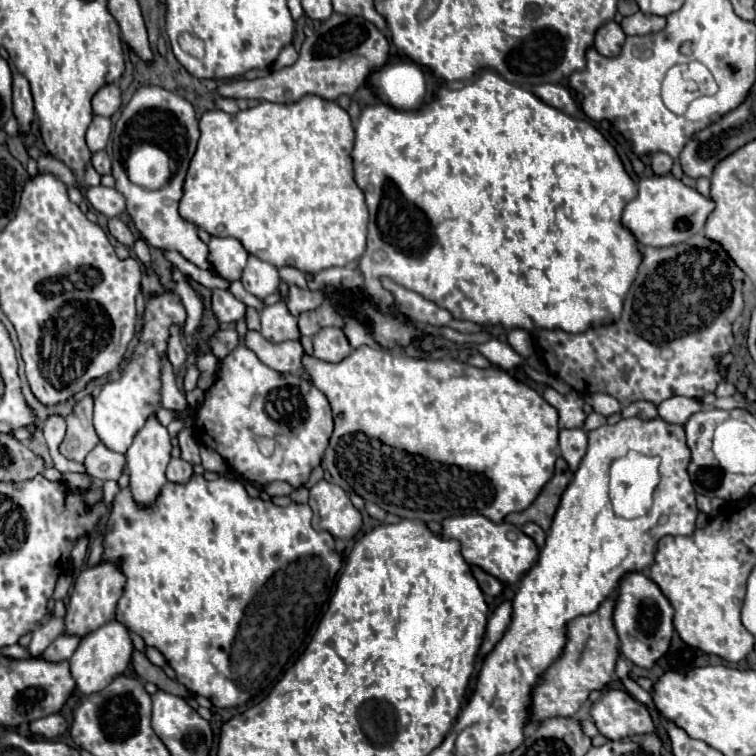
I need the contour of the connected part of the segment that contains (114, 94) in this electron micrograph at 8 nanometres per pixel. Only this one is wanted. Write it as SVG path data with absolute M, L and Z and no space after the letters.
M104 85L92 99L94 115L114 115L122 105L122 91L118 85Z

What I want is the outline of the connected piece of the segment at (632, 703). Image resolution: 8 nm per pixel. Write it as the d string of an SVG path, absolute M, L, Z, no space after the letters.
M620 689L604 691L598 703L592 705L590 715L598 731L612 741L656 731L648 707Z

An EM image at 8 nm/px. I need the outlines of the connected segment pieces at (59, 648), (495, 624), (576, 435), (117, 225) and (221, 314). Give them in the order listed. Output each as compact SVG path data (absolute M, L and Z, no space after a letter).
M64 633L60 635L58 639L54 639L50 643L50 647L42 653L42 659L48 659L48 661L62 661L62 659L70 659L72 653L76 651L78 647L78 641L80 637L78 635L70 635L70 633Z
M504 601L504 603L492 613L492 617L490 617L490 621L488 621L488 627L486 627L486 641L484 641L482 649L480 649L482 655L490 653L490 649L494 647L494 643L502 637L502 633L506 631L506 627L508 627L508 623L510 623L510 615L512 615L512 605L510 605L510 601Z
M562 429L560 431L560 451L562 457L568 461L570 471L576 471L580 459L586 453L586 433L582 429Z
M112 217L110 221L108 221L108 229L110 229L110 233L122 243L122 245L126 245L126 247L132 247L134 245L134 233L132 233L132 229L120 219L120 217Z
M224 289L212 291L212 311L220 323L236 323L240 319L246 319L246 305Z

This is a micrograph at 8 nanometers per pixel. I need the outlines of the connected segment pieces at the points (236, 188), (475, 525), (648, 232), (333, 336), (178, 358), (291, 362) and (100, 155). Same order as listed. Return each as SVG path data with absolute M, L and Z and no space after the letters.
M304 95L296 103L260 103L252 109L240 111L236 115L228 115L220 109L206 111L200 119L200 139L198 139L198 149L190 161L188 175L184 181L184 195L180 199L180 215L206 229L212 237L236 237L242 241L246 251L250 255L256 255L258 259L272 263L274 267L296 267L304 273L318 273L328 267L346 267L356 263L364 253L366 253L366 203L362 199L362 191L358 191L358 185L354 183L352 177L352 159L350 151L354 147L354 127L350 121L350 115L336 103L322 99L318 95Z
M462 515L450 517L442 523L442 535L448 539L458 539L462 543L462 557L470 565L482 567L486 573L494 575L502 583L516 583L534 563L538 561L538 545L532 537L524 535L522 529L510 523L494 523L484 515Z
M672 173L644 177L638 183L638 195L624 207L622 223L628 227L640 245L668 247L678 245L700 233L708 215L714 211L714 199L700 195L696 189L684 185Z
M326 327L320 329L314 335L314 357L328 361L328 363L340 363L350 355L352 347L338 327Z
M172 327L172 335L168 341L168 361L174 367L174 373L180 373L186 367L186 345L182 343L178 327Z
M258 331L246 333L246 347L252 349L262 363L272 367L278 373L290 373L290 375L304 375L304 347L300 339L284 341L284 343L270 343L266 341Z
M96 151L96 153L92 155L92 165L94 165L94 169L96 169L100 175L110 175L110 173L112 173L112 171L110 171L112 159L108 157L106 151Z

